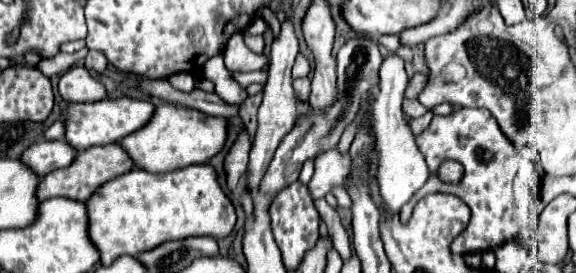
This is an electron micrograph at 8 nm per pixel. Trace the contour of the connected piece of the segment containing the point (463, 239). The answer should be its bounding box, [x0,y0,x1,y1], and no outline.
[399,109,544,255]

